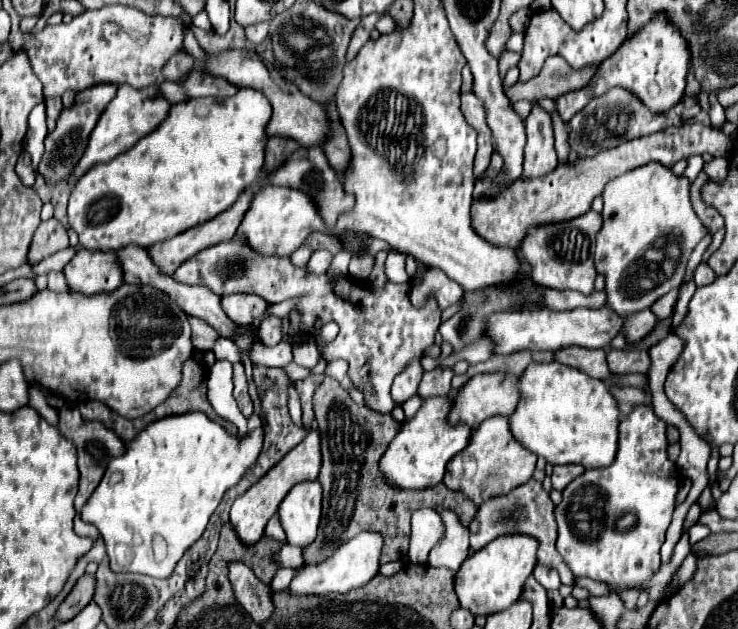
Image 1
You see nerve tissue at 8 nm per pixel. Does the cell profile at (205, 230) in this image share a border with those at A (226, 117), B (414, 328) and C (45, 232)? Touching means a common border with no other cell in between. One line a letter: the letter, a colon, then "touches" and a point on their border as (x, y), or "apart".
A: touches (201, 223)
B: touches (201, 251)
C: apart

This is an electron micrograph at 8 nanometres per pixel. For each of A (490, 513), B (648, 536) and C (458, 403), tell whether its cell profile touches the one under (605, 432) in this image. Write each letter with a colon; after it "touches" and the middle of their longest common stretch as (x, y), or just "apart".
A: apart
B: touches (615, 452)
C: touches (518, 396)

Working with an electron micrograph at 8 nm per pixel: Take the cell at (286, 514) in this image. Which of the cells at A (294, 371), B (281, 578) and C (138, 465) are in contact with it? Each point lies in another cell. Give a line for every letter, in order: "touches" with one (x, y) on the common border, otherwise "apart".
A: apart
B: apart
C: apart

